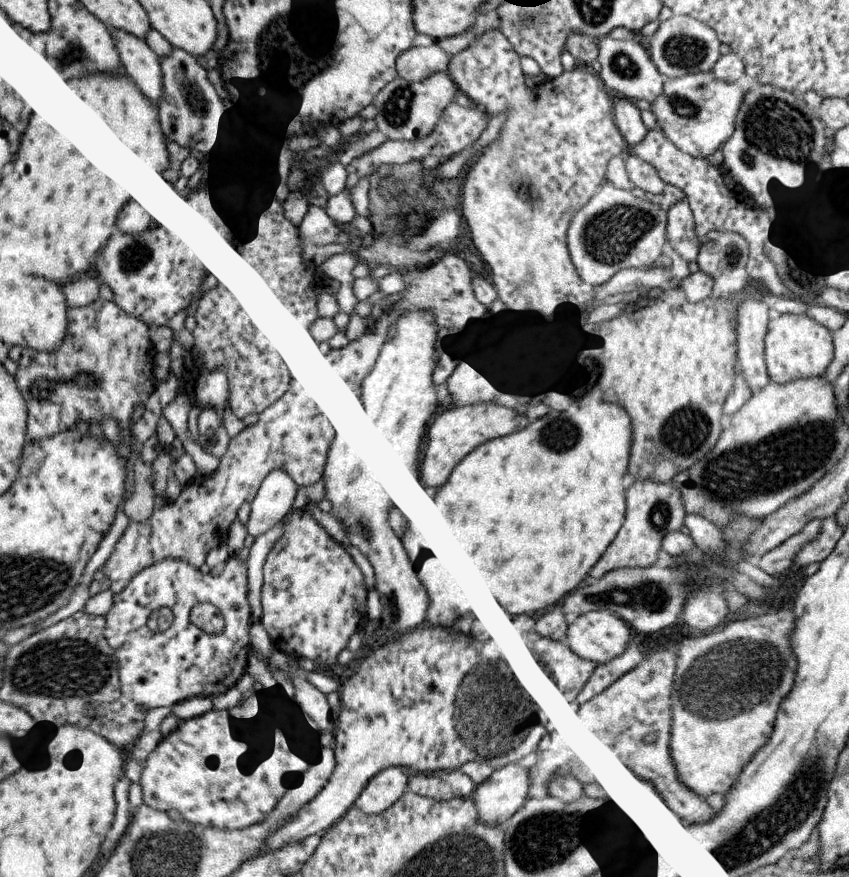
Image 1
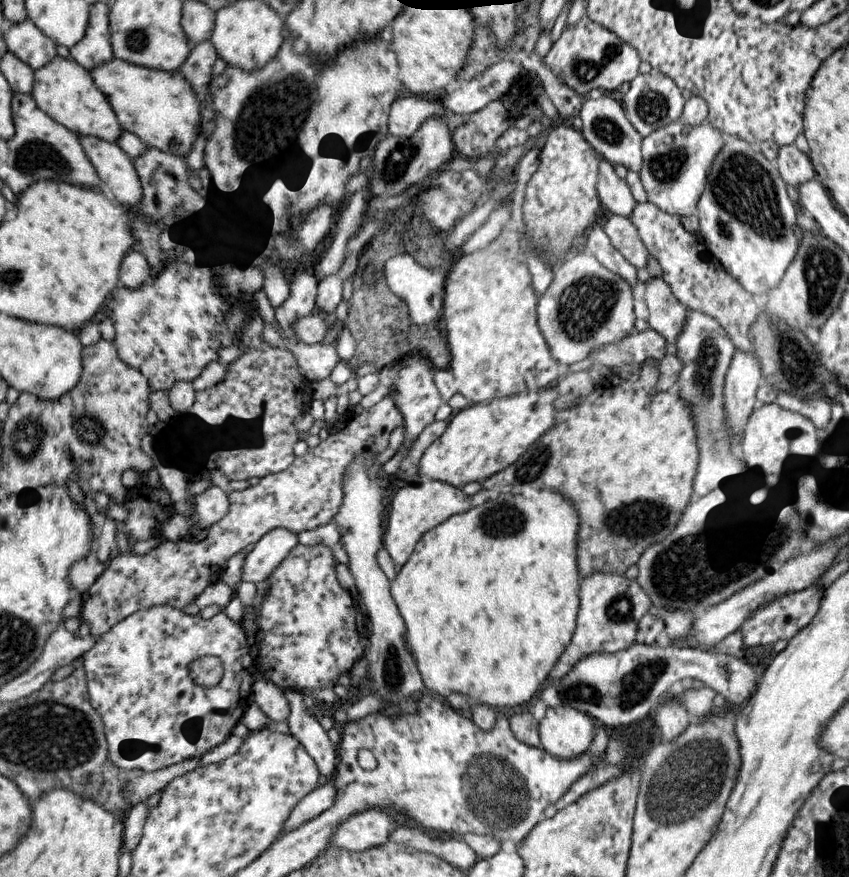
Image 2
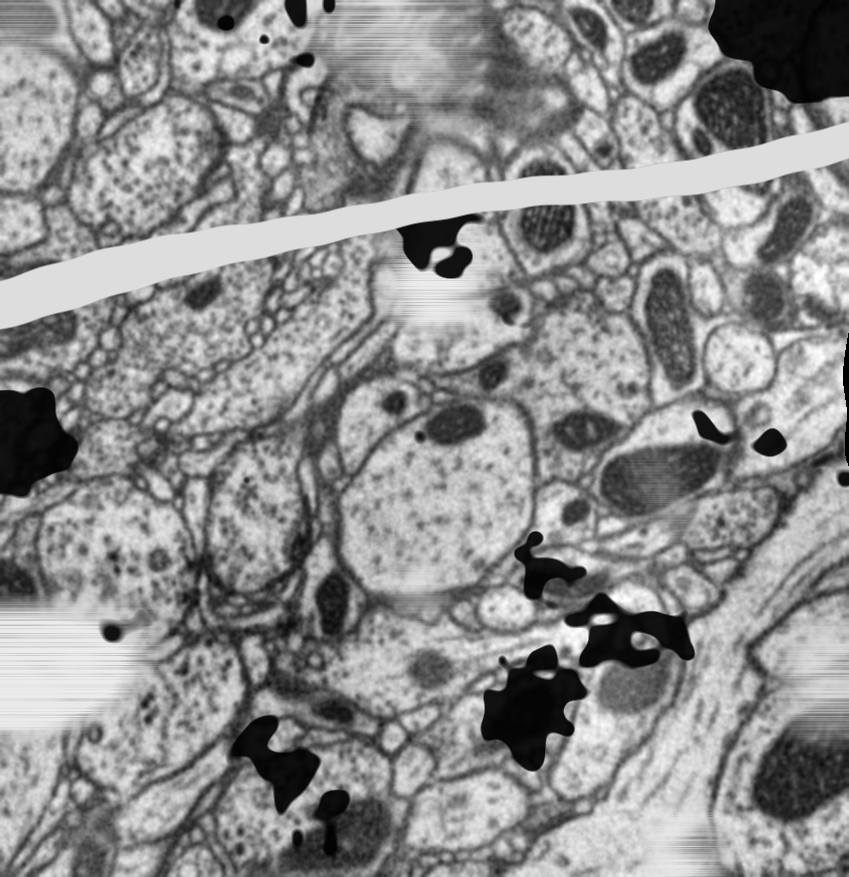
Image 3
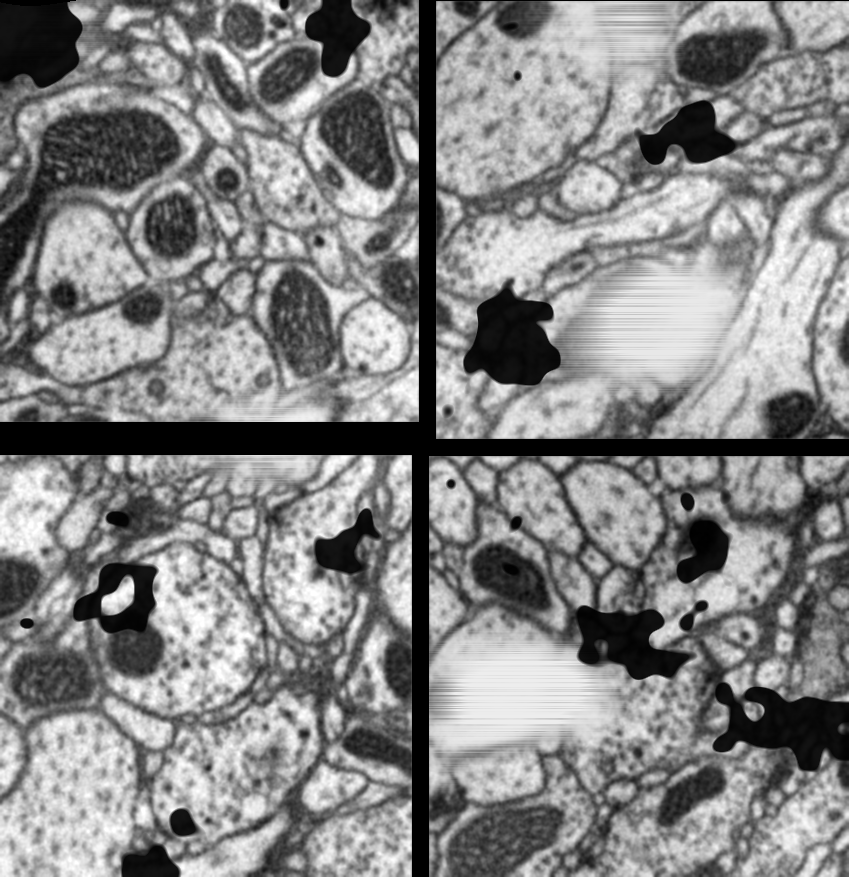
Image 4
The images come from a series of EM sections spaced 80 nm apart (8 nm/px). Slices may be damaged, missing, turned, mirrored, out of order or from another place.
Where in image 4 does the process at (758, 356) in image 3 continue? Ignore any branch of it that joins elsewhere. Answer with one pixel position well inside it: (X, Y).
(373, 340)

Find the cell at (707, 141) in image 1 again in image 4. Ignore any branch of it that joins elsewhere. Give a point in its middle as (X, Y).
(290, 84)

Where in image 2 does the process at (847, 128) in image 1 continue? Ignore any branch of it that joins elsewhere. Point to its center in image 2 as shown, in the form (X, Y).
(812, 197)

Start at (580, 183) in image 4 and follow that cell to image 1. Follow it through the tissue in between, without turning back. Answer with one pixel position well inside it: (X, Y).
(598, 637)

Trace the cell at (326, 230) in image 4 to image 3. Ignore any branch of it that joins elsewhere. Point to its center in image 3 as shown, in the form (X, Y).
(706, 293)

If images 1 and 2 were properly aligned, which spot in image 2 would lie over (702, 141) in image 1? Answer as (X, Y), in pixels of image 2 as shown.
(670, 200)

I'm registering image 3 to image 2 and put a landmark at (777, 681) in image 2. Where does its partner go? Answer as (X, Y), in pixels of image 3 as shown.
(731, 592)

